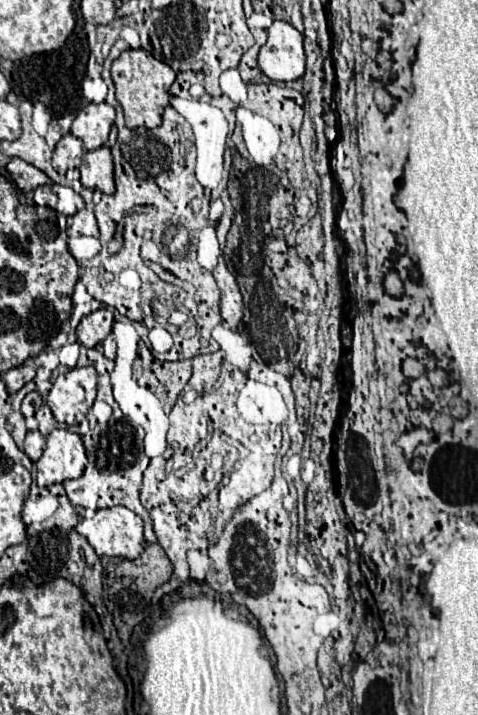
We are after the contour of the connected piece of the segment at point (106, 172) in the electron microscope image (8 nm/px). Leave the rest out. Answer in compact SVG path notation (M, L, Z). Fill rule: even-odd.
M106 145L86 151L80 165L80 181L88 189L98 189L106 195L114 193L114 163Z

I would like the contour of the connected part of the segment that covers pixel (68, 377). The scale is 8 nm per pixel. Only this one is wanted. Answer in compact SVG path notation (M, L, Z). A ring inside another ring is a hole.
M74 367L54 381L48 393L48 407L58 423L78 425L96 399L94 367Z

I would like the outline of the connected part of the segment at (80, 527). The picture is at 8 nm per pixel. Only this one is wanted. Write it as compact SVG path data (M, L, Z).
M122 505L98 509L98 511L94 511L94 515L82 517L80 523L74 527L74 531L80 533L82 537L86 537L86 541L94 547L94 551L98 555L136 559L144 551L144 545L146 545L144 533L142 533L142 519L134 511L130 511Z

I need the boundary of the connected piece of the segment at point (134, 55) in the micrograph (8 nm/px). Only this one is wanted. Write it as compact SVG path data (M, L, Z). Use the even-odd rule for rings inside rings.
M126 49L112 63L112 81L116 85L116 99L124 109L124 119L128 129L152 129L162 123L162 111L170 99L170 85L174 83L176 73L162 61L154 59L152 53L144 49Z

